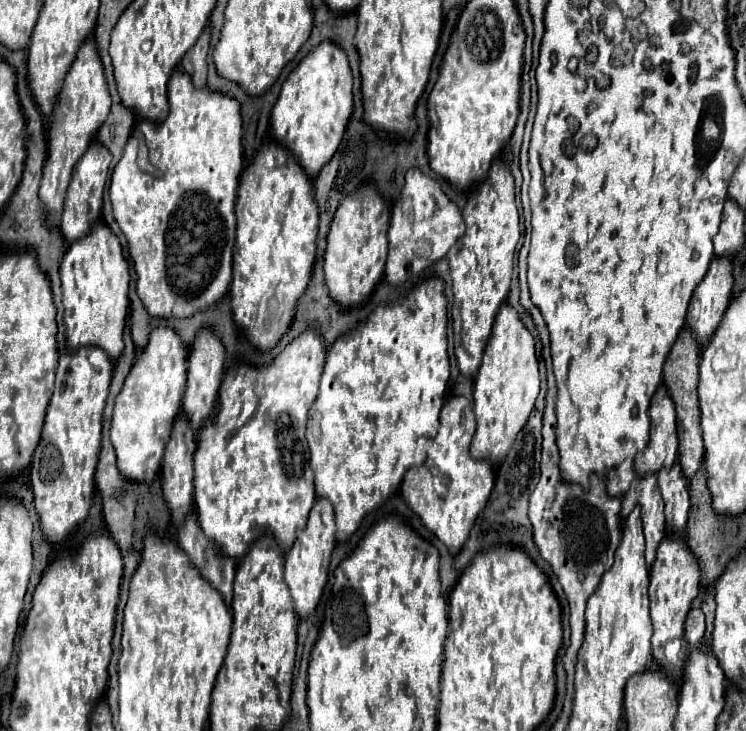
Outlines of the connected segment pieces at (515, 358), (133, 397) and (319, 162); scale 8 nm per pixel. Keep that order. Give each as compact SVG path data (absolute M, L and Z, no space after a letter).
M502 304L492 326L492 334L484 346L482 364L474 376L474 412L476 412L476 434L472 438L470 454L476 460L490 460L492 464L502 462L500 458L508 454L514 444L516 434L526 424L530 410L534 408L540 378L538 378L538 358L536 342L526 330L520 314L510 306Z
M156 328L152 330L148 344L138 352L138 358L124 380L122 392L114 404L110 442L118 458L118 470L128 480L152 482L160 472L164 446L170 438L168 432L180 412L186 384L186 358L188 350L180 336L174 330Z
M332 40L320 42L290 72L272 108L272 136L290 146L298 160L316 178L322 166L334 156L352 114L352 72L348 58Z

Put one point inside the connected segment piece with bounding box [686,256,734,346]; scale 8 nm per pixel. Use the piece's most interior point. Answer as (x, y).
(709, 301)

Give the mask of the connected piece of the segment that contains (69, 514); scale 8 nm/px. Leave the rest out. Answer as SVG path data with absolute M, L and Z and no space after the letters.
M84 347L60 354L54 396L46 410L42 438L30 466L34 506L40 516L42 534L50 542L62 542L88 516L110 378L112 362L100 348Z

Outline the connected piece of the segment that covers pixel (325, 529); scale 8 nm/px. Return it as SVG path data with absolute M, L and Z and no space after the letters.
M317 496L314 508L310 510L310 516L308 516L308 524L306 524L304 532L298 534L298 538L296 538L294 546L288 550L286 562L284 562L284 578L292 592L294 610L300 618L306 618L314 612L314 608L322 596L322 590L326 586L326 580L328 580L328 566L330 566L332 550L334 550L336 542L342 541L345 540L336 538L336 516L332 512L330 500Z

